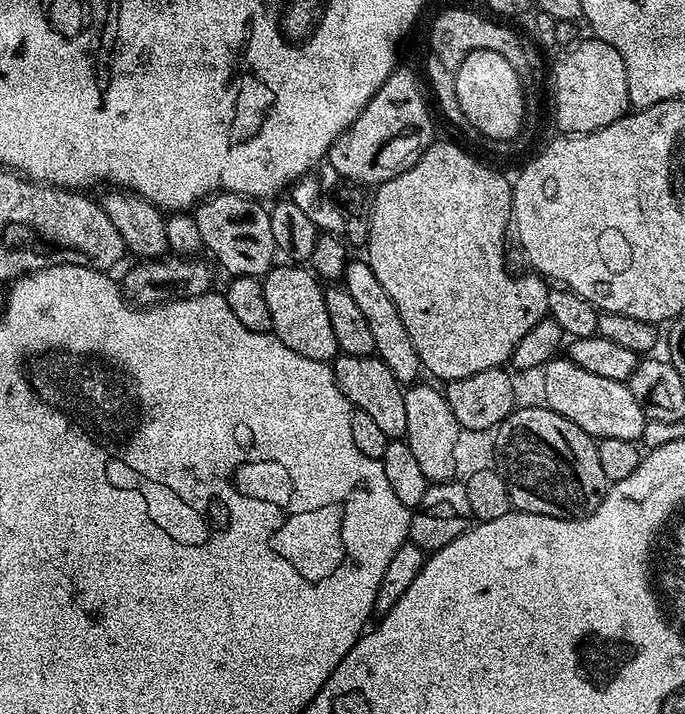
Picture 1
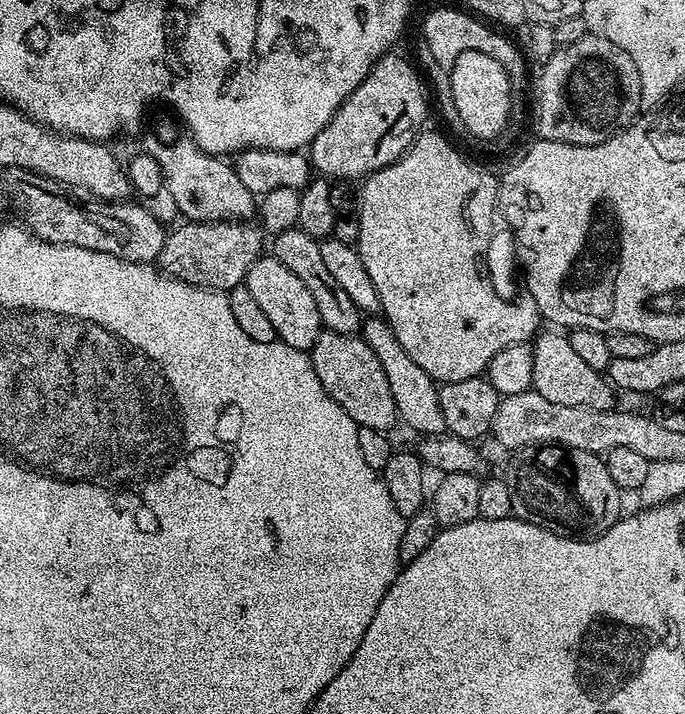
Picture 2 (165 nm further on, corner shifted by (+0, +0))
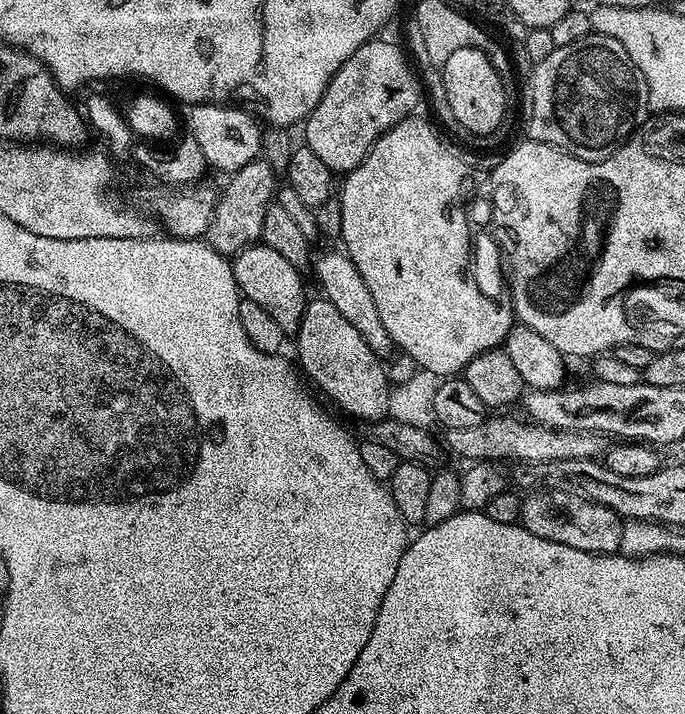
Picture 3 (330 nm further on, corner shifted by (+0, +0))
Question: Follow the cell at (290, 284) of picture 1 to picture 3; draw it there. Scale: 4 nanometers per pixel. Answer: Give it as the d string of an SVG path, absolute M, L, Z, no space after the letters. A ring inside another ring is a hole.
M263 242L248 245L231 257L230 263L241 297L262 306L262 310L266 310L266 314L270 314L270 318L282 326L285 334L296 333L300 329L306 303L301 269L290 266L290 262L286 262L278 250L270 250L270 246Z

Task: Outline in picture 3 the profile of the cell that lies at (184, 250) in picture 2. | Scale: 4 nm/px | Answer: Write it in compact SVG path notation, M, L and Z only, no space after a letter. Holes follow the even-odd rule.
M258 158L242 170L231 173L227 177L228 185L219 193L212 225L208 227L206 239L214 250L229 258L236 255L250 244L260 240L262 234L262 218L266 218L266 210L274 200L274 189L278 184L278 174L267 160Z

